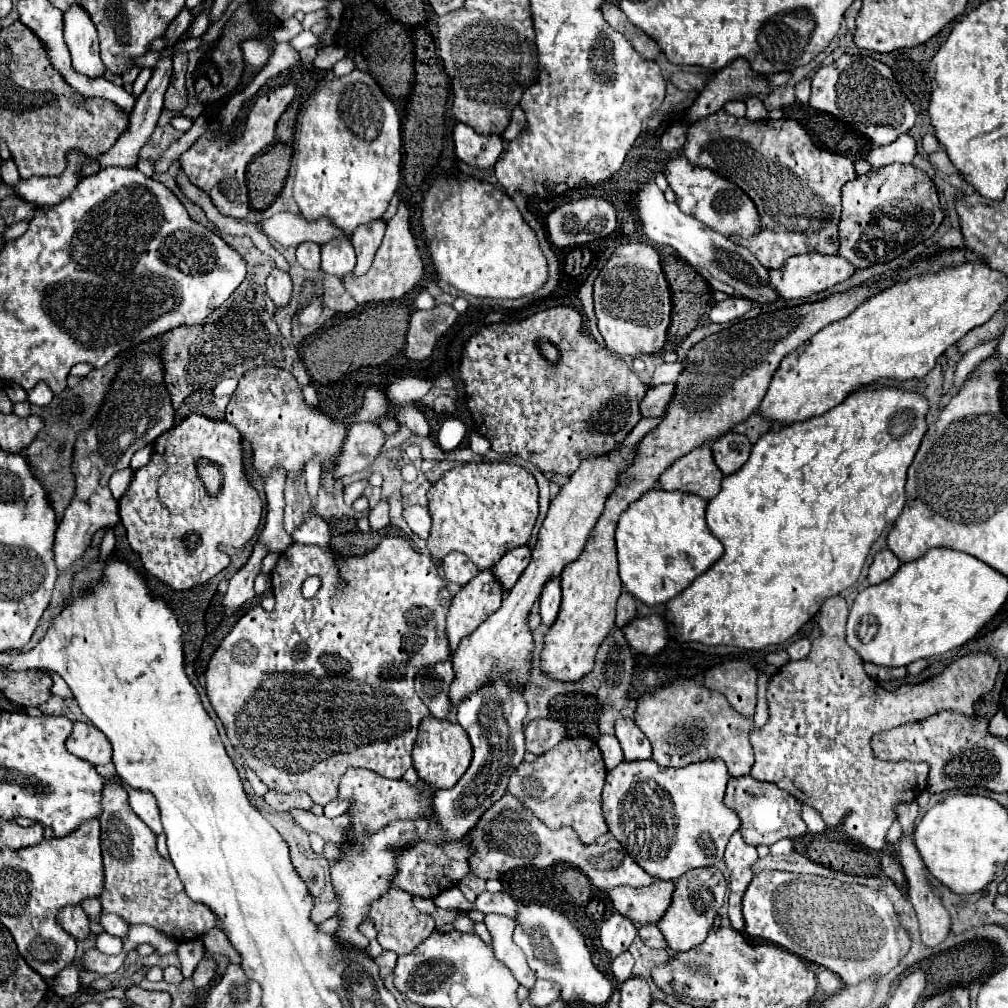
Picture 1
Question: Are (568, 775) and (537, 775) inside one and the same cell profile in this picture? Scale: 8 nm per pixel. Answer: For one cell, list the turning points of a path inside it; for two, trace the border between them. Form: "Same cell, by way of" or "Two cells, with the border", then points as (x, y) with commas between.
Same cell, by way of (552, 774)

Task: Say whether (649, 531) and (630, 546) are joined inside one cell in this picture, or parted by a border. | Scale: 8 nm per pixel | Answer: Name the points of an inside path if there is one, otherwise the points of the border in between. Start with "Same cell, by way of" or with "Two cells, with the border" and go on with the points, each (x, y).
Same cell, by way of (641, 529), (633, 546)

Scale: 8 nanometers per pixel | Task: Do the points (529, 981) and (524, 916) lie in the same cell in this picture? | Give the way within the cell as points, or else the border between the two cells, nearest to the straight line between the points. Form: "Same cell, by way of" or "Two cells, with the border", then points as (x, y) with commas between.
Two cells, with the border (487, 914), (495, 912), (514, 919), (516, 927), (513, 933), (513, 941), (523, 950), (536, 980)

